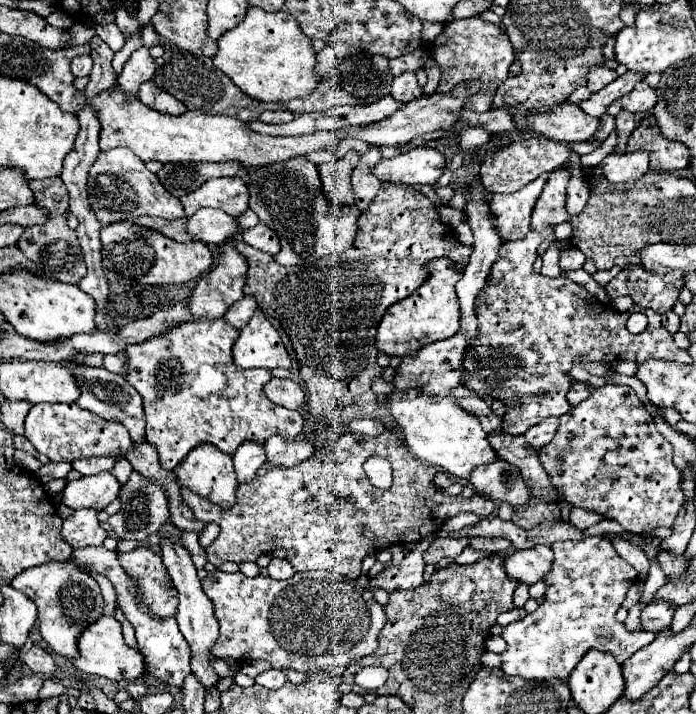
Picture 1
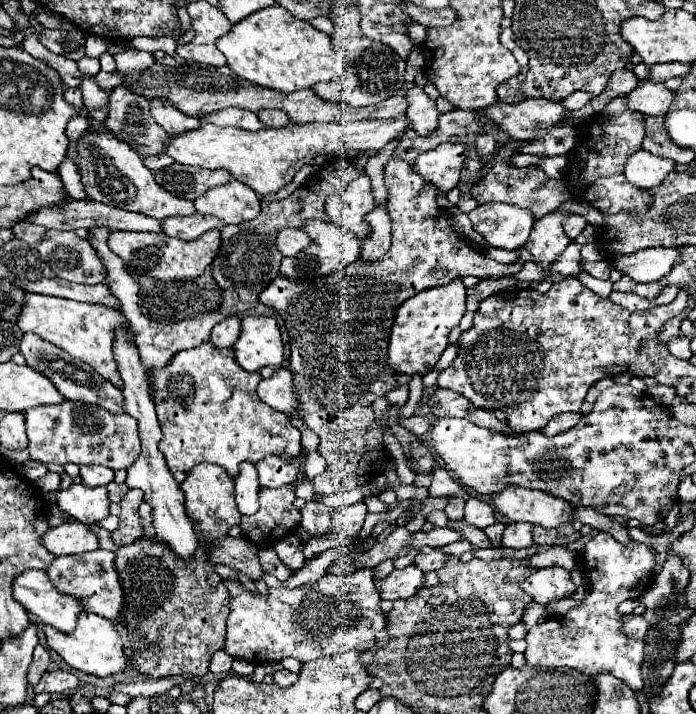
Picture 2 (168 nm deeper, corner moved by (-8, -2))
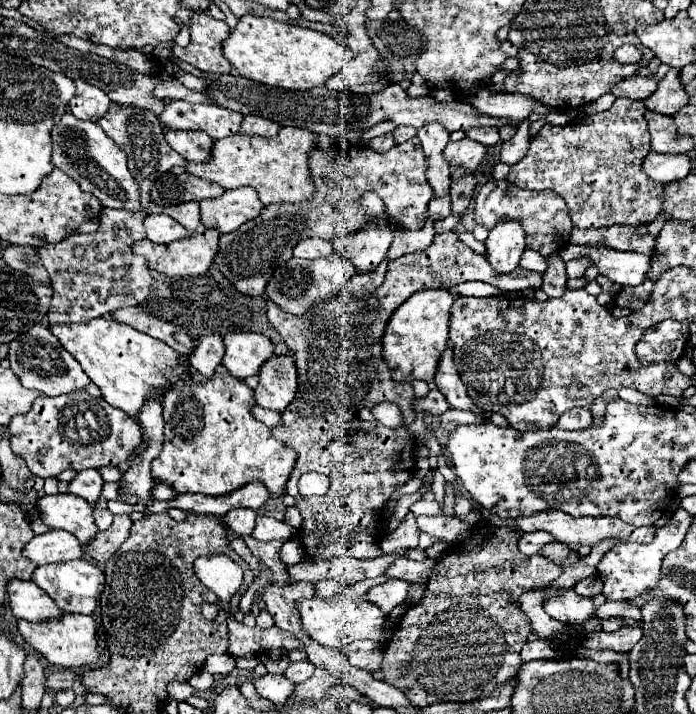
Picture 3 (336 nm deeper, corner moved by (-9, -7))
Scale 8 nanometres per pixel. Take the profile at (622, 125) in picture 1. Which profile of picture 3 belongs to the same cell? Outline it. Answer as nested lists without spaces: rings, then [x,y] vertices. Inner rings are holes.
[[[616,99],[604,113],[584,115],[566,125],[544,125],[532,137],[526,157],[510,167],[506,181],[530,191],[556,191],[568,203],[578,229],[654,221],[662,209],[664,185],[642,171],[642,161],[650,153],[644,111],[642,101]]]

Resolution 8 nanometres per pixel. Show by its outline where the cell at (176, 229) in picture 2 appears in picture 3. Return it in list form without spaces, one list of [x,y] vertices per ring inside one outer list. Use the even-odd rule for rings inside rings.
[[[164,213],[146,215],[144,227],[146,227],[146,239],[150,239],[152,243],[158,243],[158,245],[168,245],[176,239],[184,239],[186,235],[192,235],[178,221],[174,221],[172,217],[168,217]]]

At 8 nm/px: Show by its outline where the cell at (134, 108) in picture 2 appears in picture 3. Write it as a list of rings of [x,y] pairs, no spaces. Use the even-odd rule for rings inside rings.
[[[110,107],[106,119],[100,119],[98,125],[104,129],[104,133],[118,145],[118,149],[126,155],[128,159],[128,169],[134,177],[134,181],[138,183],[138,191],[140,191],[140,201],[142,207],[148,207],[150,203],[150,187],[154,185],[154,181],[164,175],[166,171],[170,171],[174,165],[186,167],[186,159],[182,159],[182,155],[178,155],[164,139],[164,131],[162,125],[158,123],[158,117],[152,111],[140,109],[140,107]]]

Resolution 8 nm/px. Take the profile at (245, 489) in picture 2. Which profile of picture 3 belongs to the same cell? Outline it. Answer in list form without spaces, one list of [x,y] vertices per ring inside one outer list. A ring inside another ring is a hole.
[[[238,509],[238,511],[228,511],[224,519],[226,519],[226,525],[230,531],[238,533],[240,537],[246,537],[246,535],[252,535],[252,531],[254,531],[256,513],[250,509]]]

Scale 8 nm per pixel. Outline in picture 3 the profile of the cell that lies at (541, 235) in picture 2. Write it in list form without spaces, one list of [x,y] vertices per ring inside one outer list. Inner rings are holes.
[[[554,253],[548,257],[548,269],[544,271],[544,281],[542,281],[542,291],[554,299],[554,297],[562,297],[566,291],[566,269],[564,269],[564,261]]]

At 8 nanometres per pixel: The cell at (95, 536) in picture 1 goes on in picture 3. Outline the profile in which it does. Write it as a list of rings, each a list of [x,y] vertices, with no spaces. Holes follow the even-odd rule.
[[[46,531],[44,535],[36,535],[26,543],[22,555],[32,563],[62,563],[70,559],[80,559],[84,555],[82,545],[68,531]]]

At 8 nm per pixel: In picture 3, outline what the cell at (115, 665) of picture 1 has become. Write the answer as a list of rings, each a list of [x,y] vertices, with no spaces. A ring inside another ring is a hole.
[[[62,613],[58,619],[48,621],[18,621],[18,633],[22,639],[40,655],[48,659],[50,665],[58,667],[88,667],[98,661],[98,641],[96,641],[96,623],[90,615],[74,615],[74,613]]]

